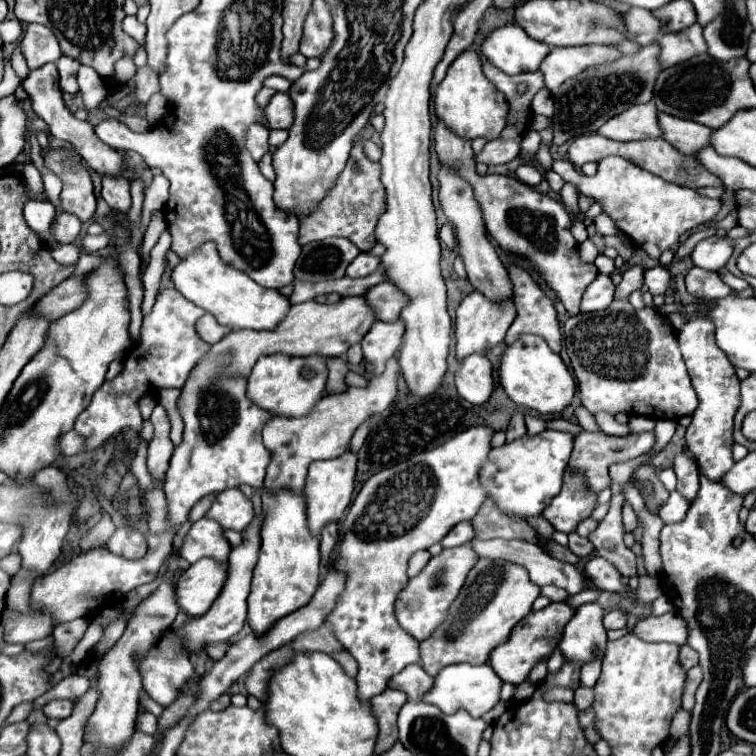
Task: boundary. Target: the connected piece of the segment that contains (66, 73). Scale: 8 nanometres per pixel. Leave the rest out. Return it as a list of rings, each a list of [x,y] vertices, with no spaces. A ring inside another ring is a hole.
[[[63,55],[57,61],[57,69],[59,69],[59,87],[65,93],[77,93],[77,71],[79,71],[81,63],[77,59],[71,59],[67,55]]]

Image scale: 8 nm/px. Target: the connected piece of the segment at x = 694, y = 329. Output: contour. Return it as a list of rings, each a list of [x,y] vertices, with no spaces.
[[[711,317],[691,319],[679,331],[679,345],[693,389],[699,397],[699,407],[691,415],[693,421],[687,427],[687,435],[685,435],[687,449],[697,459],[699,471],[707,479],[719,483],[735,463],[731,459],[731,445],[733,445],[733,417],[739,407],[739,379],[727,355],[723,355],[723,351],[719,351],[715,343],[715,325]]]

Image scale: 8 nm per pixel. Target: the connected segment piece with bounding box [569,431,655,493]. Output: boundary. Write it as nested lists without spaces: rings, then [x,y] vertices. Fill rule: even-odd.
[[[645,431],[645,433],[635,433],[635,435],[627,435],[627,437],[609,437],[605,433],[579,433],[575,437],[575,447],[571,453],[571,461],[569,465],[573,469],[581,469],[585,471],[587,479],[589,479],[589,487],[599,493],[605,487],[609,487],[609,465],[619,463],[619,461],[629,461],[635,457],[641,457],[645,453],[649,453],[655,447],[655,433],[653,431]]]

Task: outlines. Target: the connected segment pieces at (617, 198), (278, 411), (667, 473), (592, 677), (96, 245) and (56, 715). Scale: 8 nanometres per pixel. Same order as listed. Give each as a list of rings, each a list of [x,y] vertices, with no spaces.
[[[617,155],[601,159],[593,177],[579,173],[567,159],[553,161],[553,171],[559,173],[567,183],[575,185],[581,195],[601,203],[603,211],[615,221],[615,225],[655,261],[659,261],[661,253],[667,249],[677,251],[679,237],[685,231],[693,231],[695,227],[709,223],[721,209],[719,199],[703,197],[691,187],[667,183],[665,179],[659,179],[657,175],[635,167],[635,163]]]
[[[283,353],[267,355],[255,363],[255,367],[249,373],[247,379],[247,395],[251,401],[255,401],[259,407],[275,413],[275,415],[287,415],[287,417],[303,417],[313,411],[317,401],[325,393],[327,385],[327,359],[321,355],[309,355],[309,357],[289,357]]]
[[[672,467],[662,470],[658,474],[659,480],[663,483],[665,488],[671,493],[676,489],[677,478]]]
[[[597,659],[589,661],[587,665],[581,667],[581,685],[593,687],[597,677],[599,677],[599,673],[601,673],[601,661],[597,661]]]
[[[87,235],[83,239],[83,251],[85,253],[103,253],[109,245],[109,237],[107,235],[97,235],[97,237],[91,237]]]
[[[49,701],[45,707],[43,707],[43,713],[47,719],[65,719],[69,717],[73,711],[73,703],[71,701]]]

